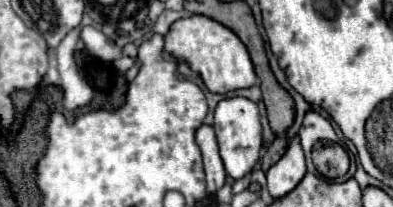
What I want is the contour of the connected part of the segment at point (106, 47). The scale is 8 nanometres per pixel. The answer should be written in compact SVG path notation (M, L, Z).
M84 27L82 29L82 41L88 49L88 53L92 53L94 57L102 59L102 61L116 61L122 55L122 49L118 49L114 45L112 39L108 39L100 29L96 27Z

